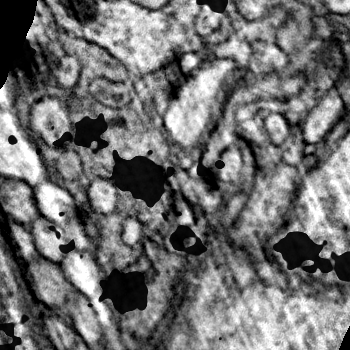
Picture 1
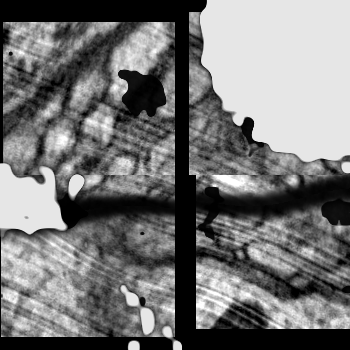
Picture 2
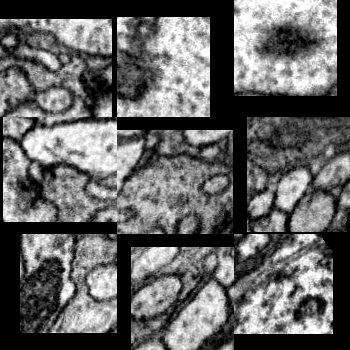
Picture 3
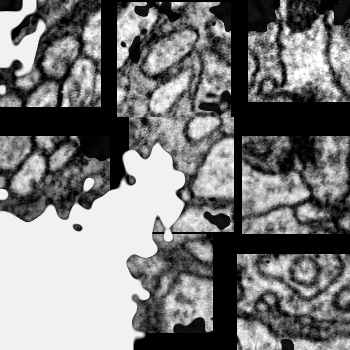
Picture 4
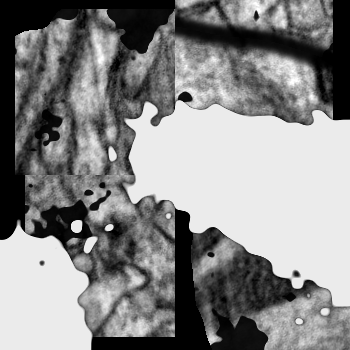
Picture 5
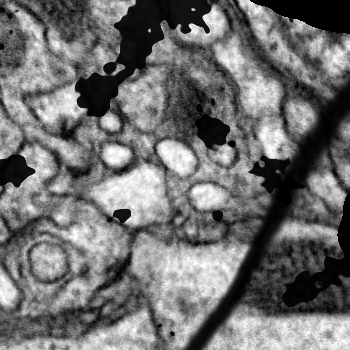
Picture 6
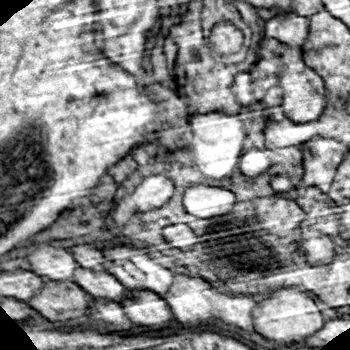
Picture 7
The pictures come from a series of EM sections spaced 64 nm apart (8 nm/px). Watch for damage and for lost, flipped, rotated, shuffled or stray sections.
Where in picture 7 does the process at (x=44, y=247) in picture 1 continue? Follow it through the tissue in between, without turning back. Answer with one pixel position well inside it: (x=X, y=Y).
(x=101, y=283)

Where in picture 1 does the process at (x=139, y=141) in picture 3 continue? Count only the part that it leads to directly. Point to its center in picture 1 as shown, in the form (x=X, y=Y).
(x=187, y=116)

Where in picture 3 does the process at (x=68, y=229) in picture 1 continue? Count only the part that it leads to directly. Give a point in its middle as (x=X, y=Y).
(x=258, y=205)

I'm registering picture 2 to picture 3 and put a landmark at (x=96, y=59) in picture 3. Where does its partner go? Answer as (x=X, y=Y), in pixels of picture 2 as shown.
(x=209, y=252)

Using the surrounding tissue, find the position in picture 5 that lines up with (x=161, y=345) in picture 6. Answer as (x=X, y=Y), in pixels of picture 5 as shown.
(x=244, y=63)

